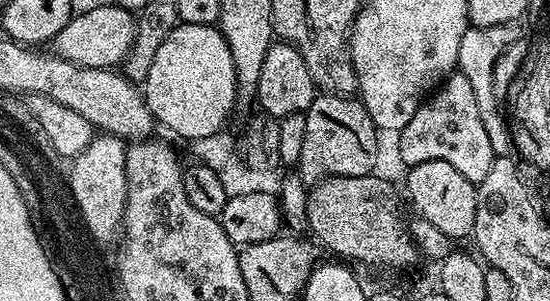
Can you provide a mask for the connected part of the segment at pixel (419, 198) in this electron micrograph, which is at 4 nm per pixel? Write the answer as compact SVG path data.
M427 161L411 166L408 172L408 197L419 216L424 217L442 235L450 239L471 238L476 222L476 185L458 167L450 167L445 161Z

